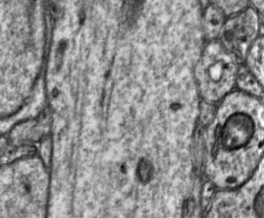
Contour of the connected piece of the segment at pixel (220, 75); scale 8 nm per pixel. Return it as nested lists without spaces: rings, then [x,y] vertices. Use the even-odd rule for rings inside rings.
[[[218,39],[206,41],[194,69],[201,99],[218,104],[233,91],[240,64]]]

